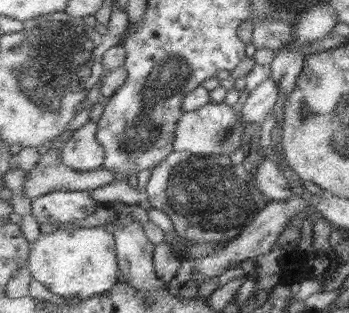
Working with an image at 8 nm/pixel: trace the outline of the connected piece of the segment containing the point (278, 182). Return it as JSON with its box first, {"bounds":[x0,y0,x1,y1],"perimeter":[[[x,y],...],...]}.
{"bounds":[252,156,294,201],"perimeter":[[[262,156],[252,173],[253,180],[269,200],[286,201],[294,194],[288,179],[268,156]]]}

